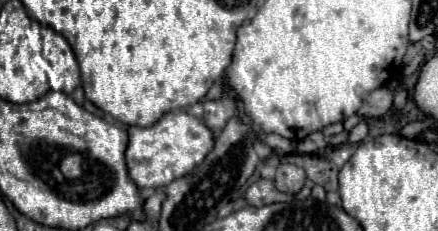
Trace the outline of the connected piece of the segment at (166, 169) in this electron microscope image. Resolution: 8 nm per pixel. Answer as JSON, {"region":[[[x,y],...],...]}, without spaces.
{"region":[[[167,112],[163,118],[149,128],[129,128],[129,146],[125,152],[129,176],[139,188],[163,188],[175,178],[195,170],[199,162],[211,152],[215,144],[215,132],[205,124],[203,118],[187,112]]]}

